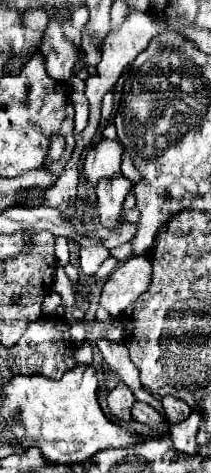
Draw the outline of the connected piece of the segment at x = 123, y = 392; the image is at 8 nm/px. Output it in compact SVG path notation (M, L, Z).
M127 384L117 386L117 388L109 394L109 398L107 398L107 406L109 406L111 414L113 414L117 420L121 420L121 422L131 422L131 420L133 420L133 416L131 416L133 404L135 404L135 396L133 396L133 392L129 390Z

